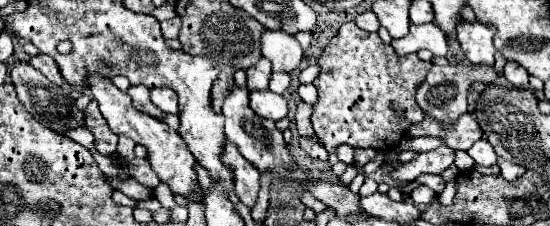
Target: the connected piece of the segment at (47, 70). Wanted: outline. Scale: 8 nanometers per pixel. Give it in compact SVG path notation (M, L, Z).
M38 53L38 55L30 57L30 65L32 65L32 67L36 67L36 69L38 69L44 77L48 77L52 83L56 83L56 85L64 85L64 79L62 79L60 71L56 69L56 61L54 61L54 59L50 59L48 55Z

